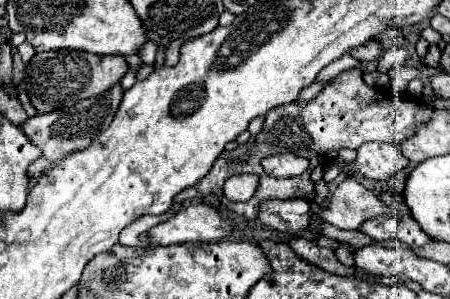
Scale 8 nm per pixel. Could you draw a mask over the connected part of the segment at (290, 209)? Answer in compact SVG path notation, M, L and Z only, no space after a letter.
M305 198L263 200L259 206L259 220L271 230L283 234L297 234L309 228L309 202Z

